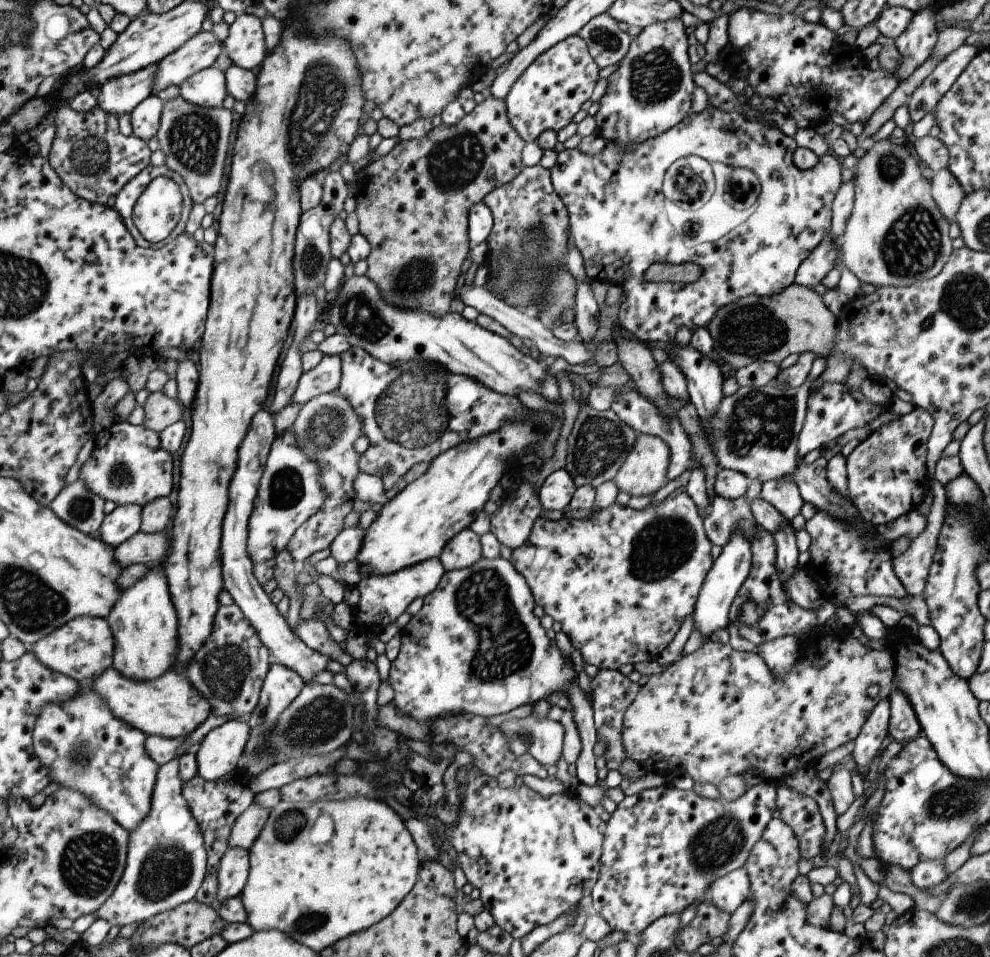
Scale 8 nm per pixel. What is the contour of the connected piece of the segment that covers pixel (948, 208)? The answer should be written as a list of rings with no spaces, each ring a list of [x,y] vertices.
[[[943,168],[934,174],[930,193],[939,212],[951,224],[965,194],[949,170]]]

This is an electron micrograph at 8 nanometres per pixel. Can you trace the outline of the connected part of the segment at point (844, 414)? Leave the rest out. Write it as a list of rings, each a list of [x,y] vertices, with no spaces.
[[[823,383],[817,389],[811,384],[811,389],[814,392],[808,394],[806,415],[796,442],[796,449],[800,459],[804,454],[815,450],[815,448],[821,449],[825,444],[835,442],[835,438],[846,430],[867,425],[870,420],[884,411],[881,409],[881,405],[872,405],[867,400],[861,403],[856,402],[843,383]]]

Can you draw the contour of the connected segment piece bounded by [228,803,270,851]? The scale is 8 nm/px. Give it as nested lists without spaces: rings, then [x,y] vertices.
[[[251,803],[230,826],[228,846],[239,847],[247,851],[263,828],[269,811],[267,807]]]

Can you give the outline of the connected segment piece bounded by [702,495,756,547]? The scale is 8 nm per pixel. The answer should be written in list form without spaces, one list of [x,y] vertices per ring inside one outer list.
[[[745,495],[733,500],[725,500],[721,496],[712,496],[709,514],[702,518],[705,537],[713,545],[723,546],[731,532],[731,526],[739,520],[746,520],[749,524],[755,524],[750,503]]]

